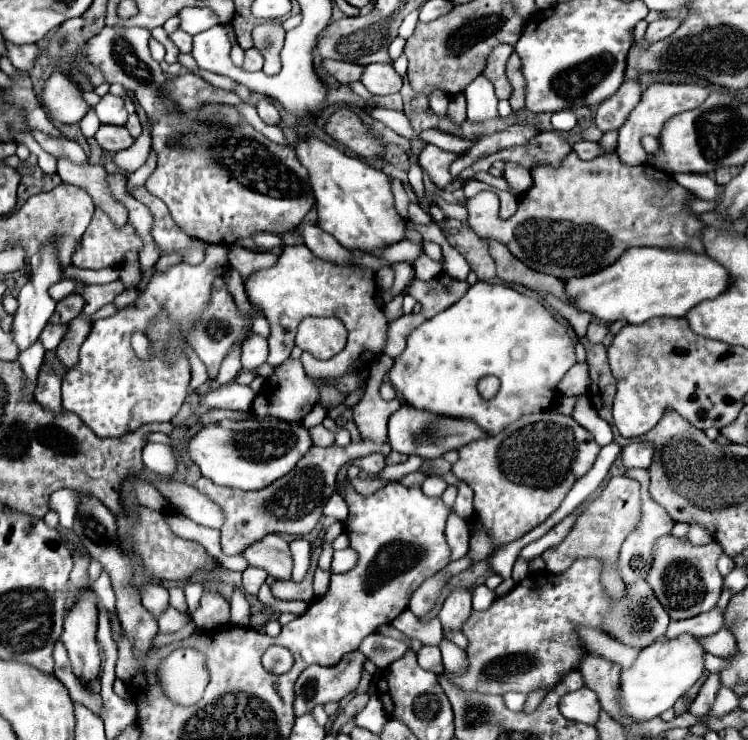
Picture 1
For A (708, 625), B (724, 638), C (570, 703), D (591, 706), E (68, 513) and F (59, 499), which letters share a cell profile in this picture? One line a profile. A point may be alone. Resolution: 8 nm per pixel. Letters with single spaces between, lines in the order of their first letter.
A
B
C D
E F

